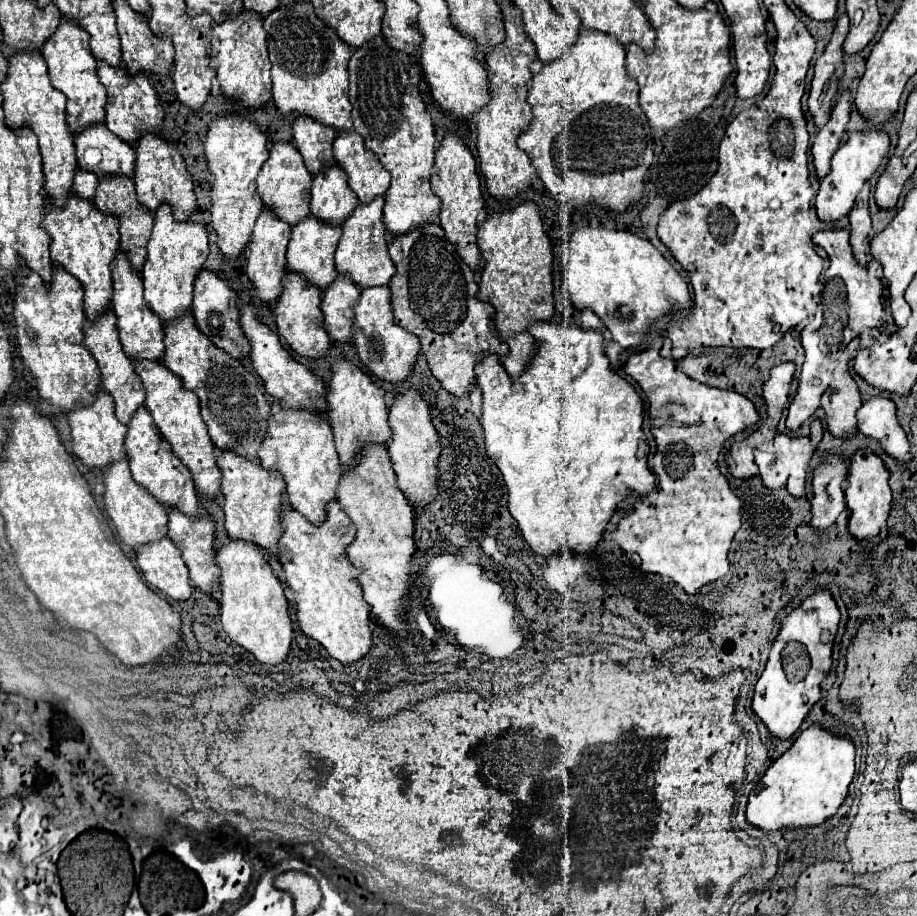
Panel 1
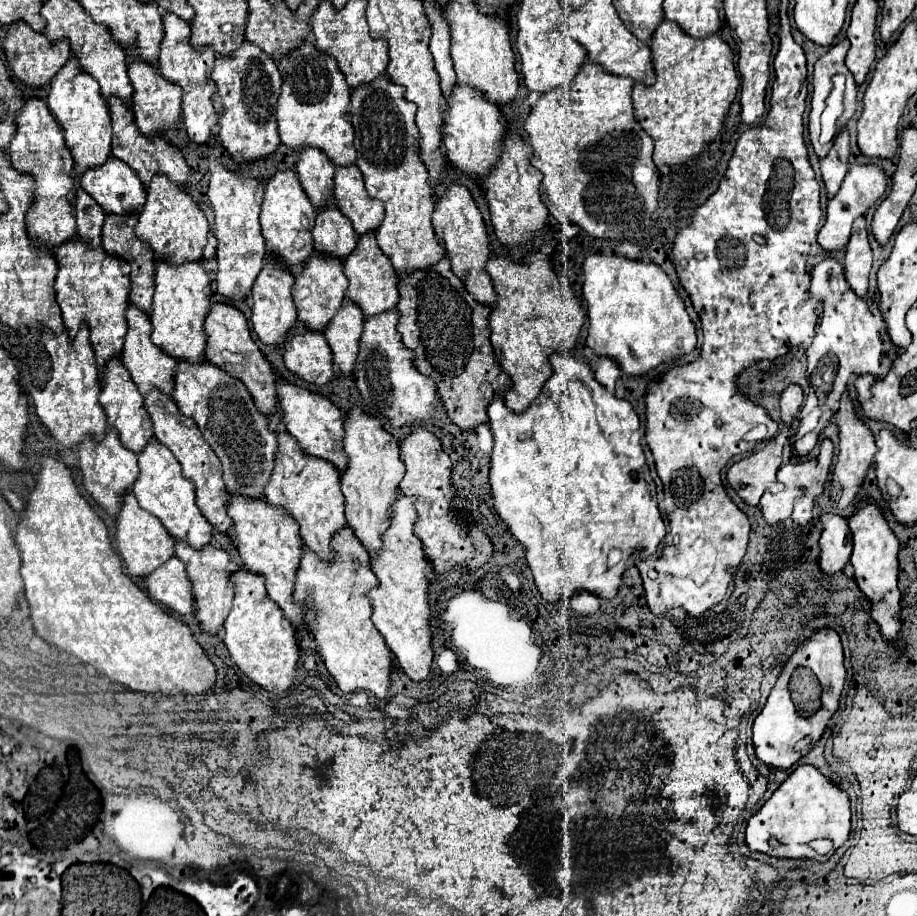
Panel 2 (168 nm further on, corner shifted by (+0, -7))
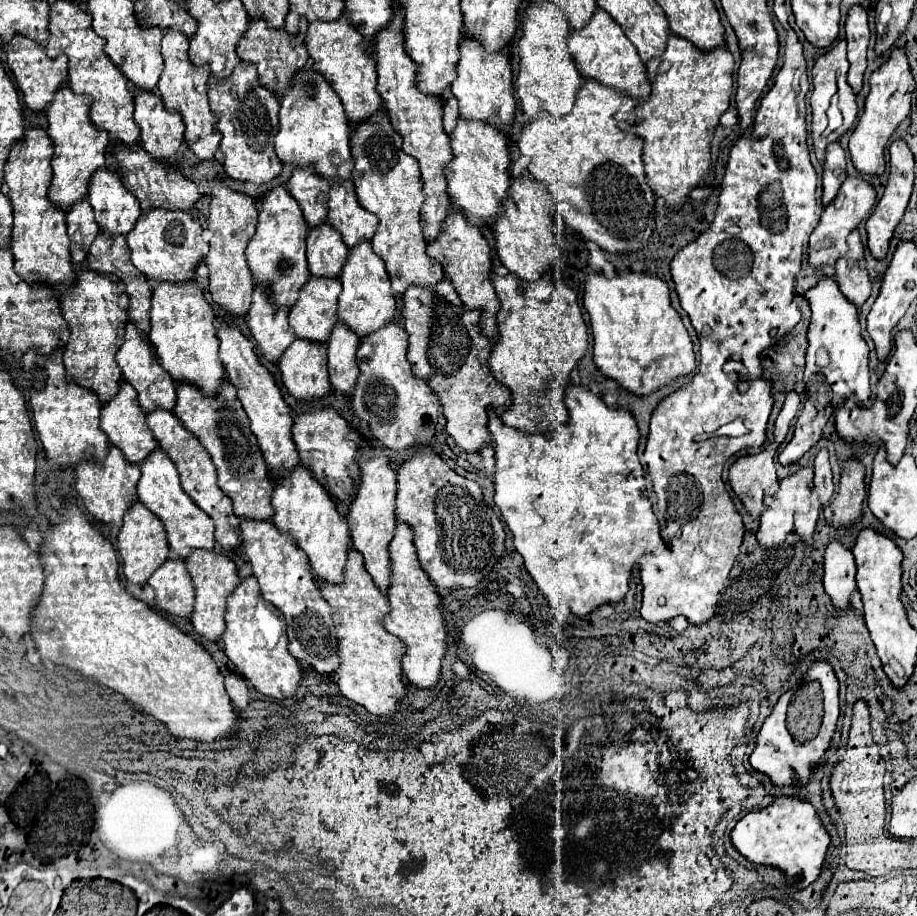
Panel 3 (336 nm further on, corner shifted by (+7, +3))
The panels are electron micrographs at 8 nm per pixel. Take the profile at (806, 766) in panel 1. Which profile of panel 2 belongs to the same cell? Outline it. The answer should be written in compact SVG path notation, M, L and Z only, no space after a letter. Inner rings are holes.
M798 766L788 780L772 794L772 798L748 820L746 846L752 852L762 852L774 858L816 860L818 854L810 848L812 840L832 840L834 854L850 834L850 800L848 794L834 786L814 766Z

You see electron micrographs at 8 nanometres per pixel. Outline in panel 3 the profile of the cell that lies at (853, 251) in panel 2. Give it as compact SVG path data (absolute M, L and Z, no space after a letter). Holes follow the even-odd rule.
M857 230L847 236L847 246L849 250L835 262L835 282L847 300L861 306L871 294L871 282L865 270L865 248Z

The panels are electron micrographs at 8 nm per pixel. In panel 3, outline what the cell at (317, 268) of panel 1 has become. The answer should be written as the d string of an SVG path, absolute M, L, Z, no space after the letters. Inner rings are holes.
M311 276L299 290L299 298L289 312L289 326L297 338L327 342L337 322L337 296L341 294L339 278Z

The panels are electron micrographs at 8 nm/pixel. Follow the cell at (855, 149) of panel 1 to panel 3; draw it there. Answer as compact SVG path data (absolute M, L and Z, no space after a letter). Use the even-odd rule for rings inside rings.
M847 176L845 182L841 184L835 200L831 204L827 204L823 208L823 214L821 214L821 220L817 224L817 228L811 232L811 246L809 246L809 264L811 266L823 266L823 264L833 264L839 254L845 254L847 250L847 244L845 244L845 236L855 230L859 226L859 222L871 212L871 208L875 206L875 188L871 186L871 182L863 180L861 176ZM821 240L831 240L833 244L827 246L827 248L821 248L817 252L817 242Z

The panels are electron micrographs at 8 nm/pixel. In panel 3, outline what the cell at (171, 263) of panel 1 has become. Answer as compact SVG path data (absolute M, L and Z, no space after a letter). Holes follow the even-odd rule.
M195 280L159 282L155 286L151 298L149 342L155 348L161 366L173 376L173 380L197 384L207 396L215 394L225 378L225 370L217 356L219 340L215 338L213 322L213 308L205 300L203 290Z

